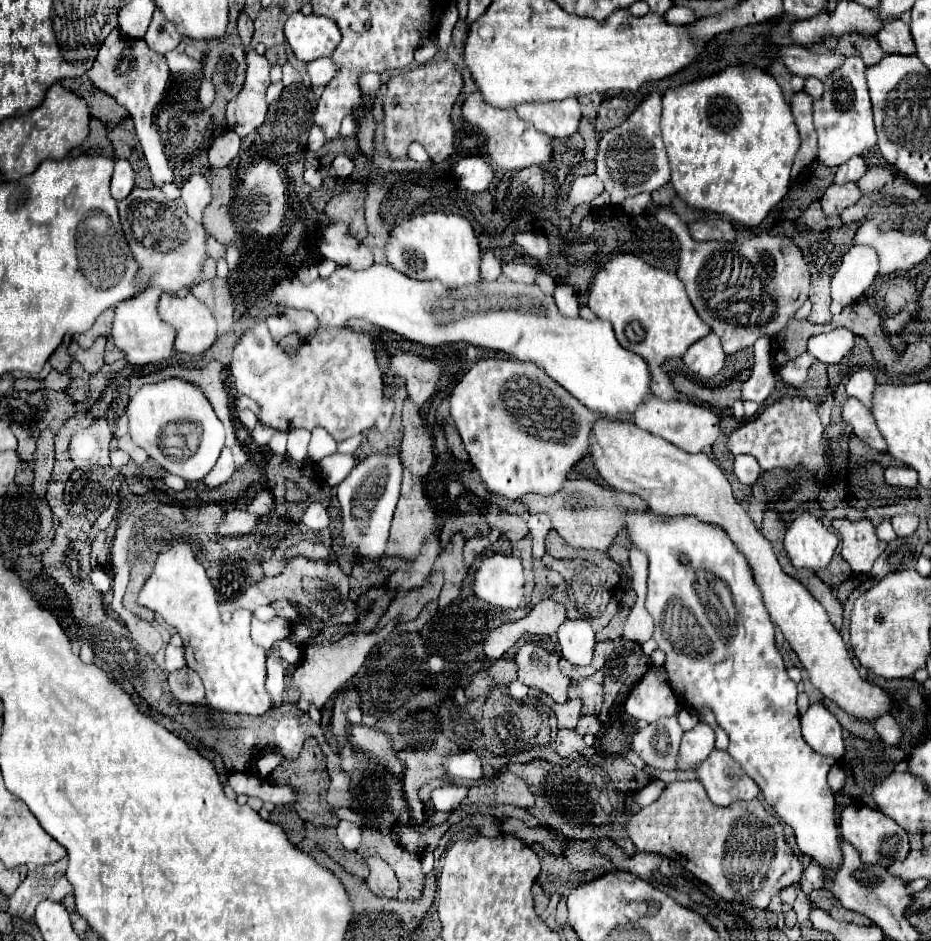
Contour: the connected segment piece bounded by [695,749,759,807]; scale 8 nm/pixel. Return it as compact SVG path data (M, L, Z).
M715 749L709 759L695 771L707 795L715 805L727 807L739 799L753 799L759 795L757 783L741 771L727 751Z

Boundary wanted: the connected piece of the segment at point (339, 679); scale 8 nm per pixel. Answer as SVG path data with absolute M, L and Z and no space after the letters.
M389 623L385 629L381 629L379 633L359 633L359 635L345 635L343 639L335 641L335 643L327 643L327 645L311 645L305 651L305 659L303 663L293 671L293 675L287 679L287 687L295 689L299 693L299 699L295 701L295 705L303 711L309 713L309 707L315 705L317 709L321 709L335 693L339 693L343 687L347 687L347 683L357 675L359 667L363 665L365 657L369 655L371 647L375 643L379 643L379 639L387 637L389 631L393 629L393 623Z

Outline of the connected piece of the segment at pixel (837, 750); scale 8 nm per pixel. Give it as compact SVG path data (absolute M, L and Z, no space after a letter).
M819 703L811 705L801 717L805 741L821 755L829 755L835 761L841 761L845 755L845 743L841 735L841 725L837 719Z

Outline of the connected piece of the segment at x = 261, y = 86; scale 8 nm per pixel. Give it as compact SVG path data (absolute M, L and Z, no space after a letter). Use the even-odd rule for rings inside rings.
M247 51L247 77L241 93L227 105L227 123L239 137L257 131L265 121L267 103L265 91L269 87L269 63L257 51Z

